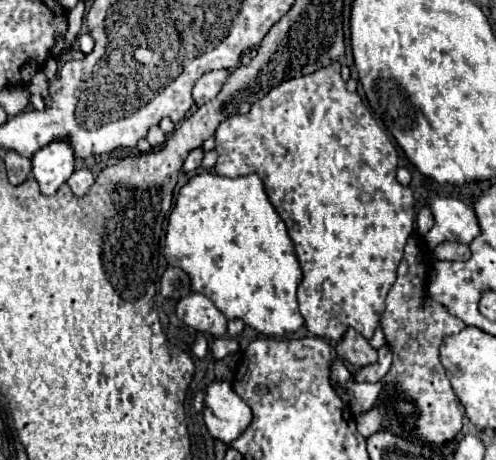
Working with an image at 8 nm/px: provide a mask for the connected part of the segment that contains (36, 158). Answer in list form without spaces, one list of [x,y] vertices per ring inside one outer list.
[[[52,142],[32,156],[32,174],[40,184],[44,196],[56,194],[56,190],[74,172],[74,152],[68,142]]]

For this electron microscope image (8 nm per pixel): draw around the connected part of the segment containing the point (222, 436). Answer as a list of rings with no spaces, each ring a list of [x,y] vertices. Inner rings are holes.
[[[212,382],[206,388],[204,422],[212,438],[234,442],[252,422],[252,410],[236,396],[230,382]]]

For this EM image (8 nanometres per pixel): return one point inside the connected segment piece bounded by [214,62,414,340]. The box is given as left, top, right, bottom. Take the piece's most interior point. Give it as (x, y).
(330, 171)

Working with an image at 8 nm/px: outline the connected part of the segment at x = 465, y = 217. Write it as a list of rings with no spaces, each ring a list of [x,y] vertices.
[[[428,196],[426,206],[434,214],[434,226],[422,238],[430,250],[440,244],[440,240],[460,240],[470,244],[478,236],[480,228],[476,224],[476,214],[462,200]]]

